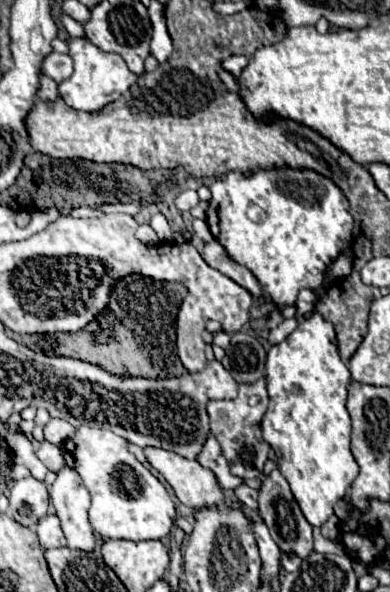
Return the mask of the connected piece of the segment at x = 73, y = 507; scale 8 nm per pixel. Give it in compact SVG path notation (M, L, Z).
M71 468L59 470L49 496L61 520L67 546L91 552L95 548L93 528L87 520L91 496L83 486L83 480L79 478L79 474L75 474L75 470Z

